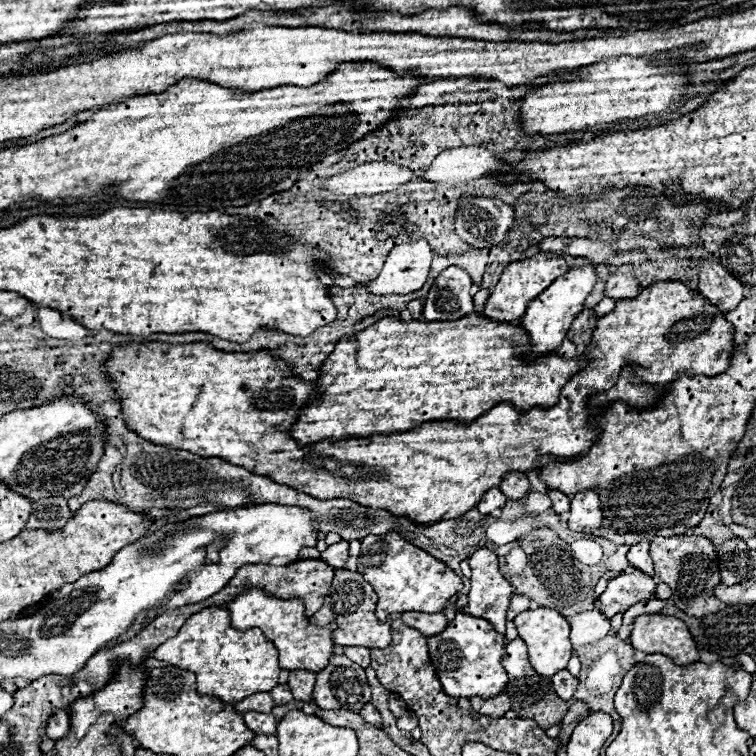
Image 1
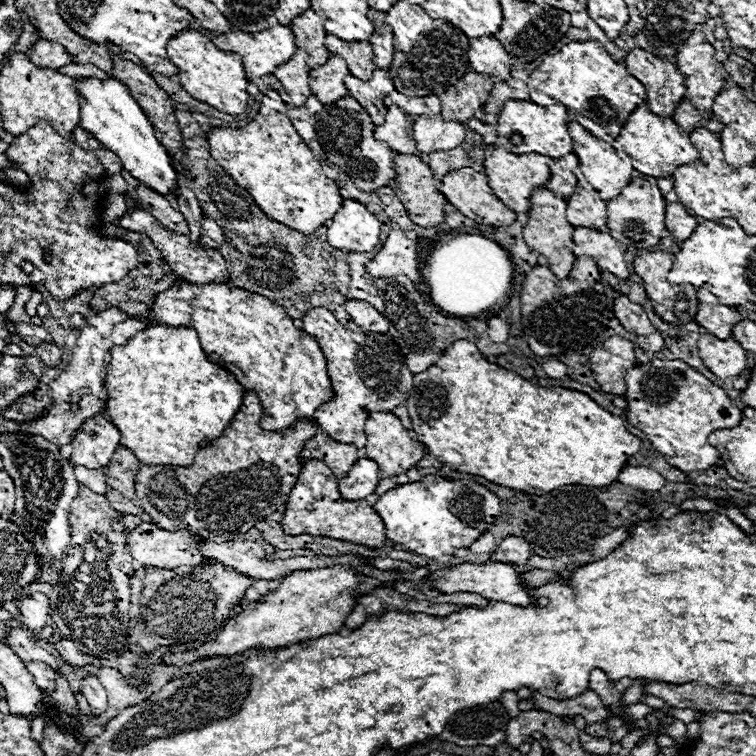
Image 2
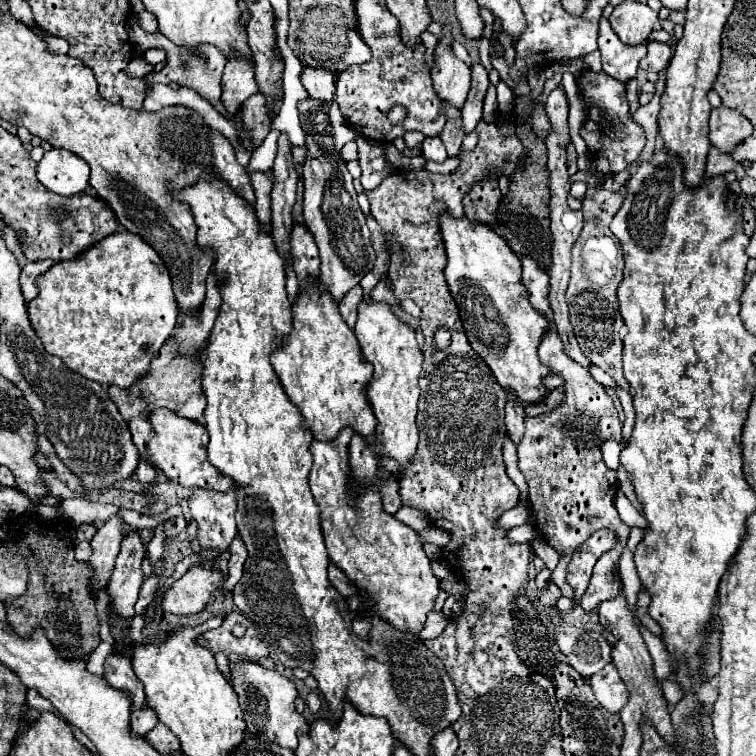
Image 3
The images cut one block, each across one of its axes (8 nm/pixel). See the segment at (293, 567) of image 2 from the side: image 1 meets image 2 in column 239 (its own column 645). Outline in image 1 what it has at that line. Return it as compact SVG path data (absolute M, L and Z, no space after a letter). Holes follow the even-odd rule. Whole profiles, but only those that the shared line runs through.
M646 540L630 546L630 550L628 550L628 560L630 560L630 564L632 564L634 568L640 568L642 572L648 572L648 574L652 576L652 572L654 572L654 562L652 562L652 558L650 558L650 554L648 554L648 546L650 546L650 544L648 544Z

